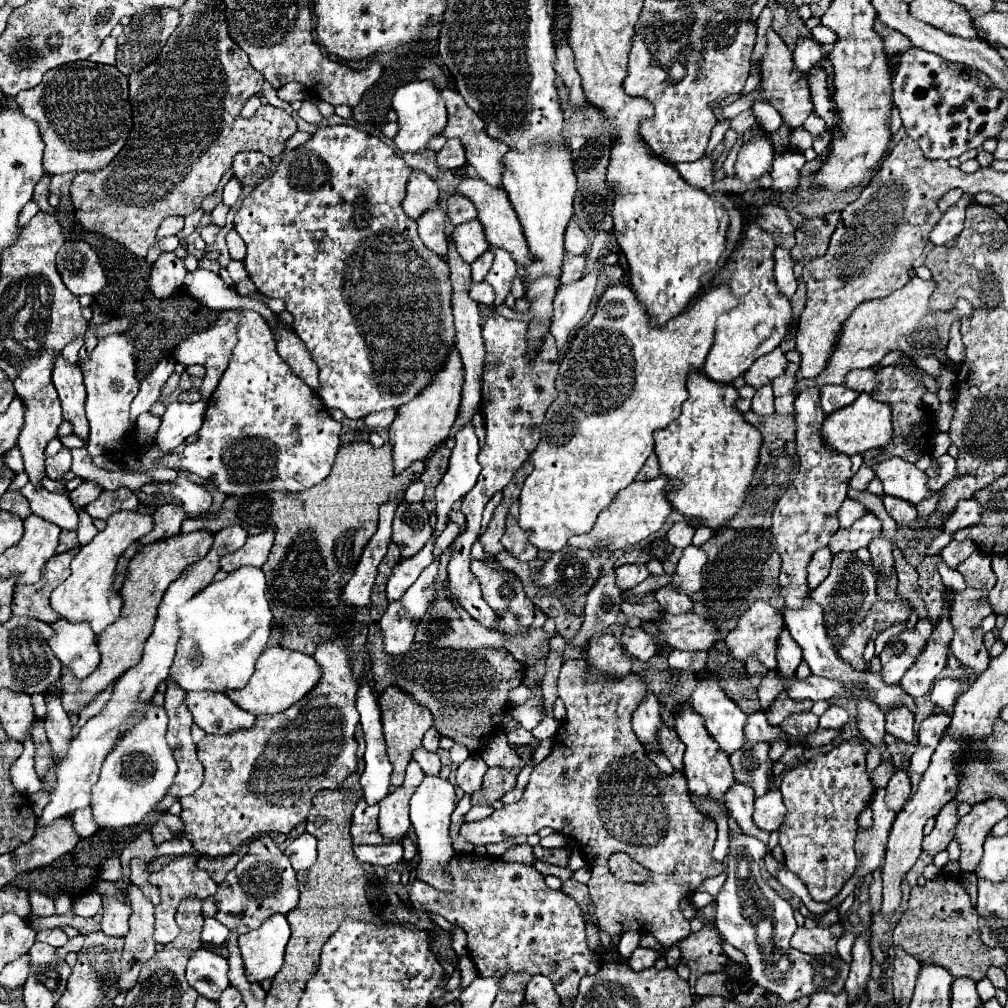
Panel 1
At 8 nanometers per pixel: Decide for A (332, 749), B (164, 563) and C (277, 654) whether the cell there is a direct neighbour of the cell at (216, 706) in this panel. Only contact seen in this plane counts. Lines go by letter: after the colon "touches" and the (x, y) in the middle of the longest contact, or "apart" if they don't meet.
A: touches (234, 731)
B: apart
C: touches (239, 705)

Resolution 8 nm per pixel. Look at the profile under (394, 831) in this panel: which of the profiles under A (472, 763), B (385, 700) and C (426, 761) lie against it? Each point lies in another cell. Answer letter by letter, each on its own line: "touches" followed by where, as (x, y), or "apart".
A: apart
B: touches (403, 778)
C: touches (419, 766)

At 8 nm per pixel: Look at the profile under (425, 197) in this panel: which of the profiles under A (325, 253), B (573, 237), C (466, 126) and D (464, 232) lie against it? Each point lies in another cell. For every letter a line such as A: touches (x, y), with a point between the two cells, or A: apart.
A: touches (404, 197)
B: apart
C: apart
D: apart

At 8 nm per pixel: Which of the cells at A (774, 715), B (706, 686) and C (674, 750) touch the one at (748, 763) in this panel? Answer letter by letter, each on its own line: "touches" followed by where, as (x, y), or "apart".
A: apart
B: touches (738, 750)
C: apart

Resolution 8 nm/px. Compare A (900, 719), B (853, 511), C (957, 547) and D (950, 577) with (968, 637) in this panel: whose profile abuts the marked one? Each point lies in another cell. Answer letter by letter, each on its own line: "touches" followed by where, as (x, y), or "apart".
A: apart
B: apart
C: touches (965, 560)
D: touches (963, 579)

